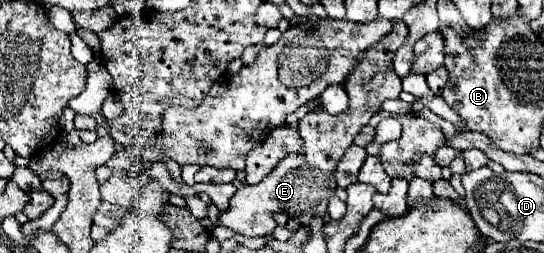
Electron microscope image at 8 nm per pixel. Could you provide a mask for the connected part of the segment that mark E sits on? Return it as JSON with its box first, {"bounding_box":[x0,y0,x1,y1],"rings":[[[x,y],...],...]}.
{"bounding_box":[219,20,409,236],"rings":[[[403,20],[393,22],[393,30],[373,48],[363,54],[357,70],[349,74],[345,80],[345,90],[349,94],[349,110],[339,114],[339,118],[329,118],[323,110],[317,114],[309,112],[299,120],[299,138],[303,140],[301,154],[287,154],[277,162],[273,172],[263,178],[259,184],[245,184],[231,198],[231,206],[221,214],[219,224],[231,228],[243,236],[271,236],[277,222],[273,214],[287,214],[299,226],[309,226],[313,218],[323,218],[327,214],[329,198],[335,196],[337,180],[335,166],[343,158],[345,150],[353,144],[355,134],[369,122],[369,118],[381,108],[381,104],[389,98],[399,98],[401,94],[401,78],[393,70],[393,58],[397,48],[401,48],[407,40],[409,28]]]}

